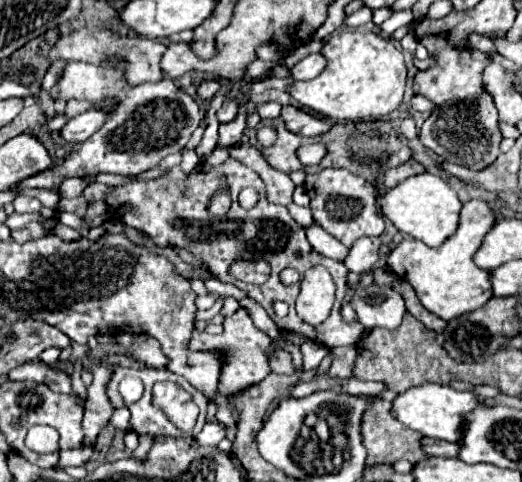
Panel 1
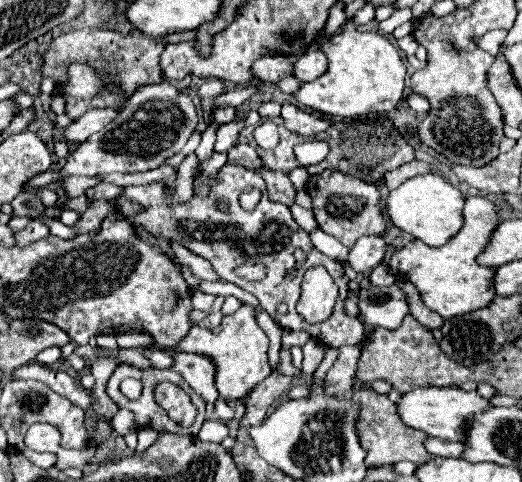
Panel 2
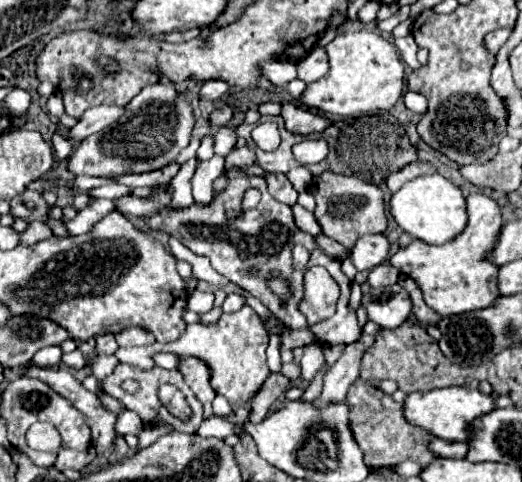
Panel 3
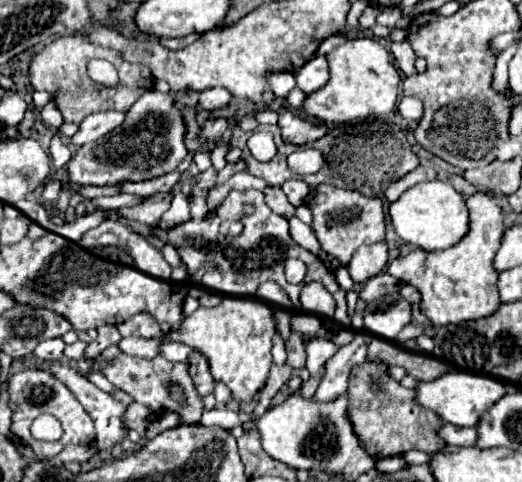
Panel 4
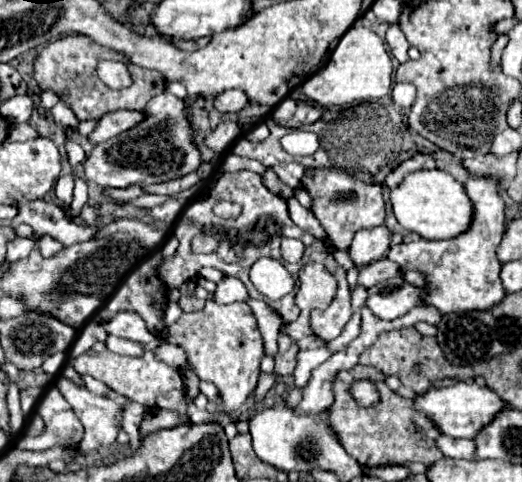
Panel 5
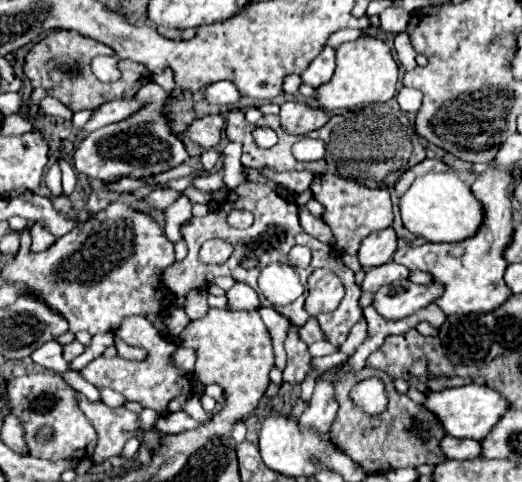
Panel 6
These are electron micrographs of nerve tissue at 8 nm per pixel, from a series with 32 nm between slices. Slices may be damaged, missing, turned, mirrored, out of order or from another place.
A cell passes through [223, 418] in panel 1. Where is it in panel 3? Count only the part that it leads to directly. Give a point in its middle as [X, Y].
[222, 408]

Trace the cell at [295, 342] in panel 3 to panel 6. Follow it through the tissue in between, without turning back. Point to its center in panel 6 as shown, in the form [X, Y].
[310, 334]

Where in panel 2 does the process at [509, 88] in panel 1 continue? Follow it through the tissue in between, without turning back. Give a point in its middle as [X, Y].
[515, 109]

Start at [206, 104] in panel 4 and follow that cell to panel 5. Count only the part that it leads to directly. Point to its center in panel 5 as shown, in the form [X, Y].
[229, 101]

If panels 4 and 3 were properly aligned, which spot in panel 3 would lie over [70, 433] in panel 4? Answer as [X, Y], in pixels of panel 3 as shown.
[67, 441]

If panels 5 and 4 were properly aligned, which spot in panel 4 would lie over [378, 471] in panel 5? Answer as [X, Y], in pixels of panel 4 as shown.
[386, 463]

